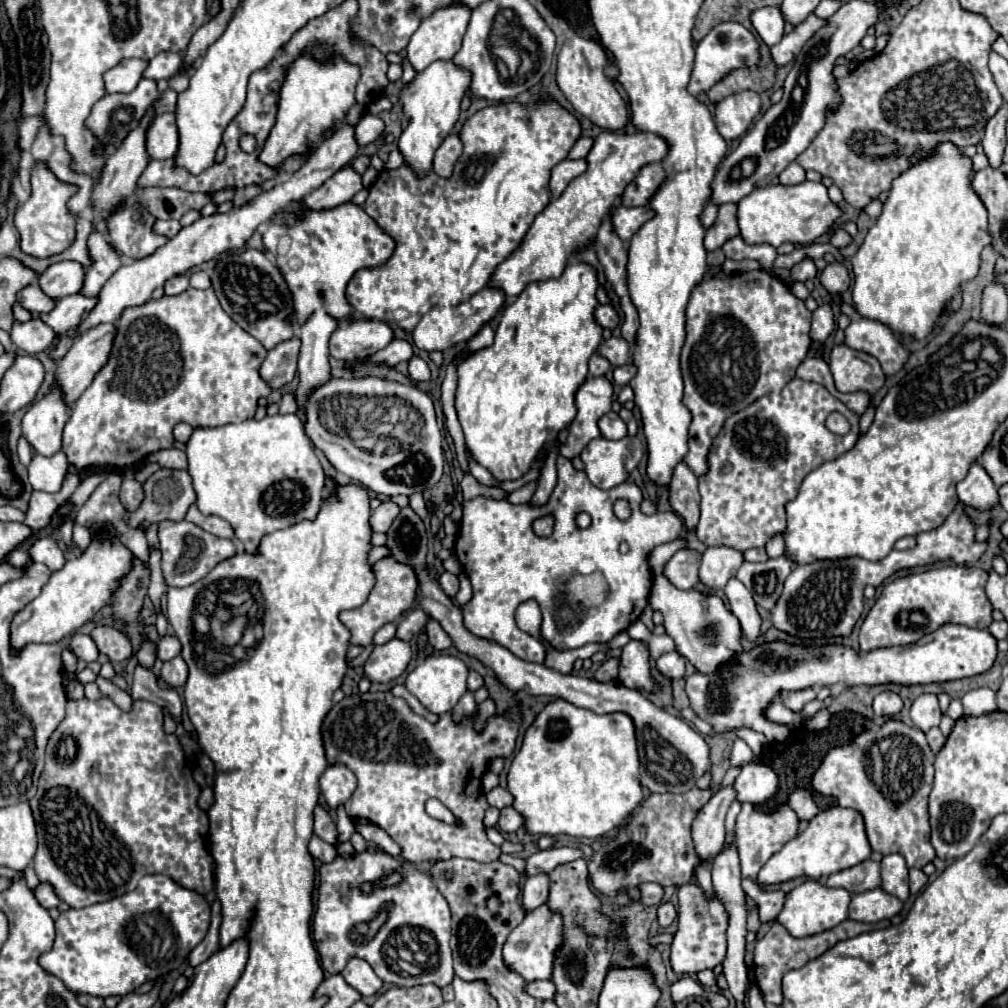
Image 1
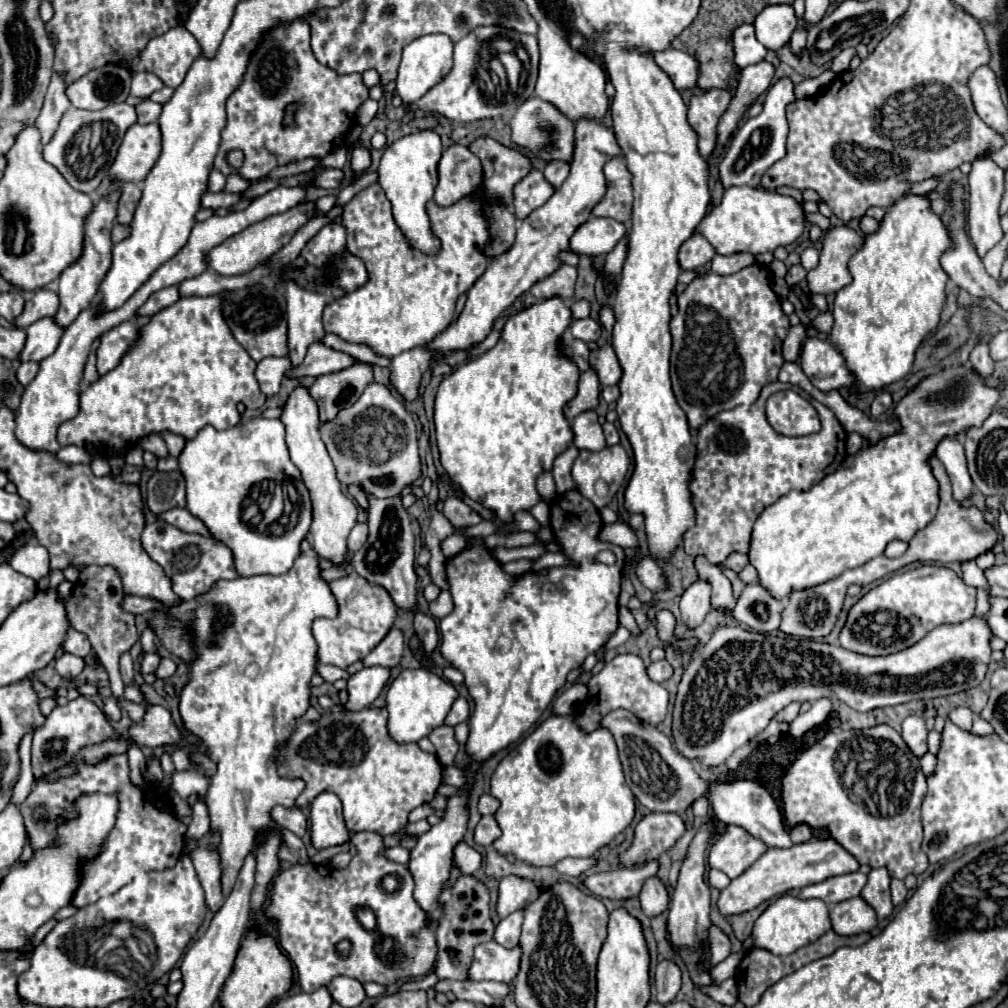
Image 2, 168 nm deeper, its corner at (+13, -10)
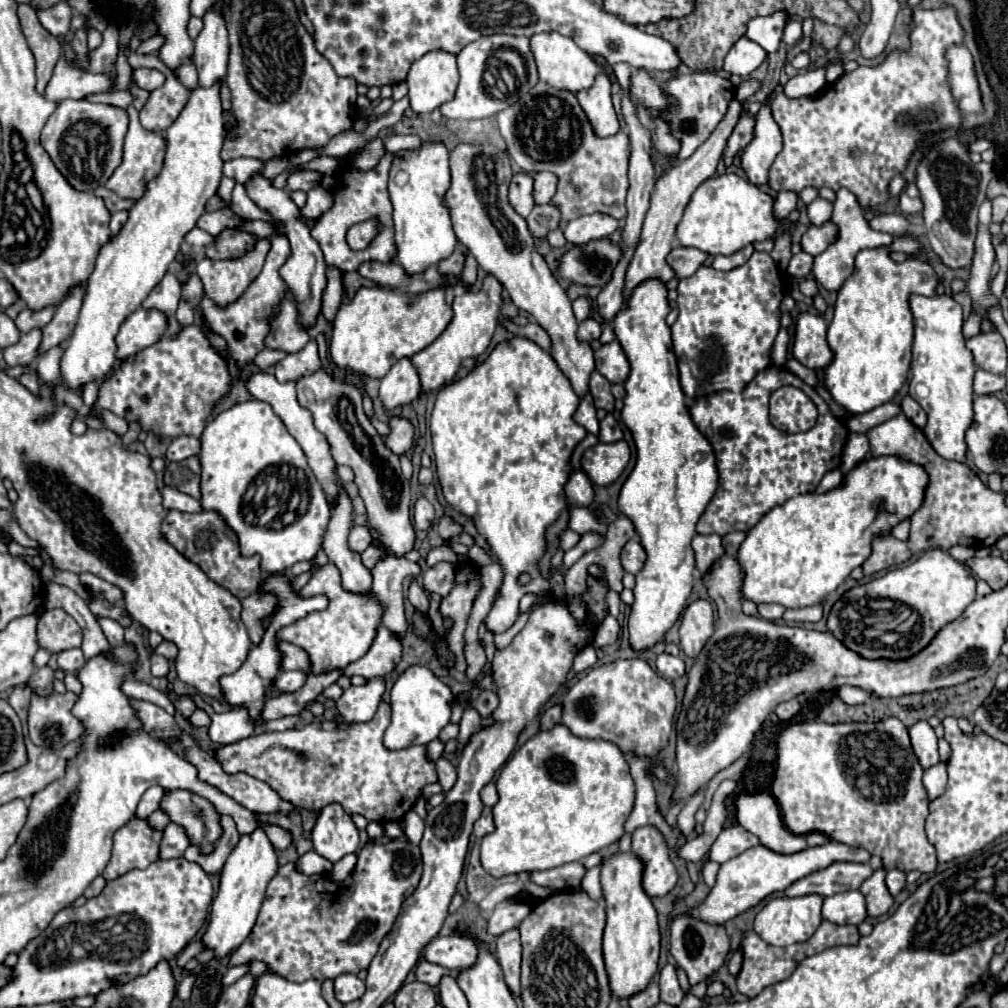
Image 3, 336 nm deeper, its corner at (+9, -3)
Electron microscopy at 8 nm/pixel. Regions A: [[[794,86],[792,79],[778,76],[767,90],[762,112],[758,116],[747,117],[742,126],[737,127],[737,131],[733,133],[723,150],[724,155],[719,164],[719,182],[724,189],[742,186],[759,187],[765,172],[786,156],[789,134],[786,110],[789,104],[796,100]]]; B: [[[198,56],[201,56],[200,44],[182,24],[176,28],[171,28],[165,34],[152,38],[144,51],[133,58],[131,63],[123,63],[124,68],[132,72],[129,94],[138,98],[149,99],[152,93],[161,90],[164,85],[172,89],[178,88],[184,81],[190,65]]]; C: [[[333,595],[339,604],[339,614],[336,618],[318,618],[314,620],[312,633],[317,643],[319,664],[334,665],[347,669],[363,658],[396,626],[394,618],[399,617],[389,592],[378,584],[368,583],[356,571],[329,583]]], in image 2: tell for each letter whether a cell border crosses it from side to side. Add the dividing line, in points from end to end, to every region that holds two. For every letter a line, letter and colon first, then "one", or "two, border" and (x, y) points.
A: one
B: two, border (132, 73), (134, 71), (151, 71), (164, 84)
C: one

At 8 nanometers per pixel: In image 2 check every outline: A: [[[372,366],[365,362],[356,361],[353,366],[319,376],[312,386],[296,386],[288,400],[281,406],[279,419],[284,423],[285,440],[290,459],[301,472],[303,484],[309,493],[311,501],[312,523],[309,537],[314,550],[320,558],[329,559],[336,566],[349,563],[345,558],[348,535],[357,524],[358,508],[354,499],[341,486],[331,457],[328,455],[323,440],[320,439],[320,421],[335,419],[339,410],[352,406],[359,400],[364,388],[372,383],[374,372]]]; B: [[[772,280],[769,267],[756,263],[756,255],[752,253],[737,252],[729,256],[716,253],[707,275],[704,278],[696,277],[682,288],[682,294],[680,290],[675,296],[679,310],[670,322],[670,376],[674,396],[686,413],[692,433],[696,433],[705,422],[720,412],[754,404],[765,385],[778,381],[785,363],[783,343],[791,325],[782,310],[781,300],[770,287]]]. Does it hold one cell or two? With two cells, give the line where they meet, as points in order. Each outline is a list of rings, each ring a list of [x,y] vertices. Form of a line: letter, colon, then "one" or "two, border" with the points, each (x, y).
A: two, border (309, 387), (308, 392), (316, 402), (318, 417), (321, 420)
B: two, border (757, 263), (747, 265), (738, 271), (725, 275), (709, 270)

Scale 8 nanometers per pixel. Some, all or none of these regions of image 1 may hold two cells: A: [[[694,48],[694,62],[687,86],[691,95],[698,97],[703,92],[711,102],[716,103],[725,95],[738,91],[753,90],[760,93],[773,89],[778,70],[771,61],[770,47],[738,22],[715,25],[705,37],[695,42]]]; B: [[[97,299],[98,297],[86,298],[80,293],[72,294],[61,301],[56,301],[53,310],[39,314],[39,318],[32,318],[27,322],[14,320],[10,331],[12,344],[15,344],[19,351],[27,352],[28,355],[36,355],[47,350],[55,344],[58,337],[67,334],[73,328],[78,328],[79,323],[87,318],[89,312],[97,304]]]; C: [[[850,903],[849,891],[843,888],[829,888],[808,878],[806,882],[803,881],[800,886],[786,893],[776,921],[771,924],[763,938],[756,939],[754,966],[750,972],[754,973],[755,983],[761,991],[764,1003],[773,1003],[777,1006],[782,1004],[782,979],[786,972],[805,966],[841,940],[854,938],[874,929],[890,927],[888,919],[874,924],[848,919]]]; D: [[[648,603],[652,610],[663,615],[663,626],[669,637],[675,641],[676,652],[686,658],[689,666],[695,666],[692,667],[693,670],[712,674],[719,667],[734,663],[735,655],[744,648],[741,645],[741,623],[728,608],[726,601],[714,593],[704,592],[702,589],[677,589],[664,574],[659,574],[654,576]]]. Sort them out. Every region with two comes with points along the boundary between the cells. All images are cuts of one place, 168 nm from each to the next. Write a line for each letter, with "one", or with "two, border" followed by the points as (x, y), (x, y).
A: two, border (758, 39), (757, 62), (753, 66), (731, 69), (706, 93)
B: two, border (38, 318), (49, 327), (57, 337)
C: two, border (848, 919), (844, 919), (829, 929), (805, 937), (795, 937), (780, 923), (775, 921)
D: one

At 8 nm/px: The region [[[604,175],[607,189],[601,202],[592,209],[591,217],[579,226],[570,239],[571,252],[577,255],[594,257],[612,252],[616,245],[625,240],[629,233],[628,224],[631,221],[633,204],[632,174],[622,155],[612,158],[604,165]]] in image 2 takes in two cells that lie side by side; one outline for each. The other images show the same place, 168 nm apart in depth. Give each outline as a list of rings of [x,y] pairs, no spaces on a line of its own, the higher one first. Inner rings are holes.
[[[622,155],[604,165],[607,189],[601,202],[592,209],[591,217],[618,220],[625,225],[631,221],[633,204],[632,174]]]
[[[590,217],[577,228],[570,239],[571,252],[588,257],[604,256],[612,252],[619,242],[625,240],[628,233],[628,225],[618,220]]]

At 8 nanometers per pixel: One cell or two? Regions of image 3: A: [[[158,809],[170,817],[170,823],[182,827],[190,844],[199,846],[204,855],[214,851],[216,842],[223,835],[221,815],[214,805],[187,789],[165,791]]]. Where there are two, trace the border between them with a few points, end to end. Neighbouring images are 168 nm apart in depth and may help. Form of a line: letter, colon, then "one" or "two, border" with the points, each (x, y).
A: one

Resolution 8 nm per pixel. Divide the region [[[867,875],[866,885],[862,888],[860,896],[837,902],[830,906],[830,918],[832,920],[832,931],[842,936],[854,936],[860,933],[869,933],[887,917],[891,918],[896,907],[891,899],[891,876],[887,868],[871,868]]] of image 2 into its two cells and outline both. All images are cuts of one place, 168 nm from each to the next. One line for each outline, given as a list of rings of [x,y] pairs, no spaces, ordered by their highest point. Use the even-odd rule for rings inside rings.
[[[887,868],[871,869],[860,897],[874,908],[881,922],[887,917],[891,918],[897,910],[891,899],[891,876]]]
[[[860,896],[831,905],[830,918],[832,931],[842,936],[869,933],[880,922],[874,908]]]

